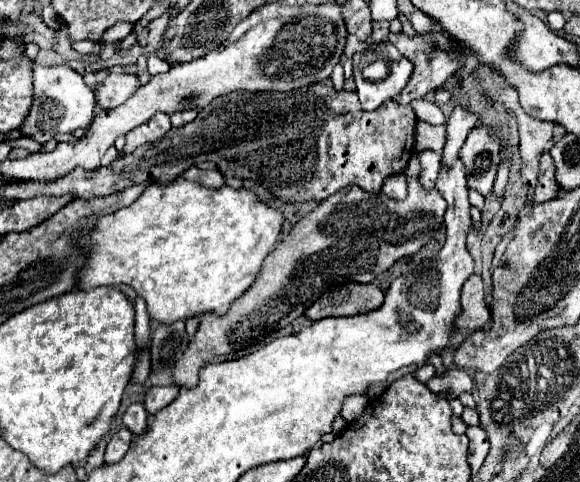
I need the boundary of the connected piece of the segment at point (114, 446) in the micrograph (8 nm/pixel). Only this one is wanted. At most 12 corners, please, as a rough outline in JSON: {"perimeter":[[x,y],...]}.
{"perimeter":[[116,432],[106,446],[106,464],[118,462],[130,448],[132,432]]}

